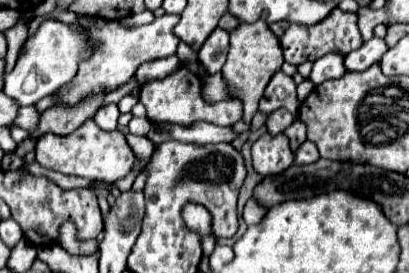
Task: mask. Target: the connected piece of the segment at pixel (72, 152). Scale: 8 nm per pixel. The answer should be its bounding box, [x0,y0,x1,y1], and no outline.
[36,119,138,183]

